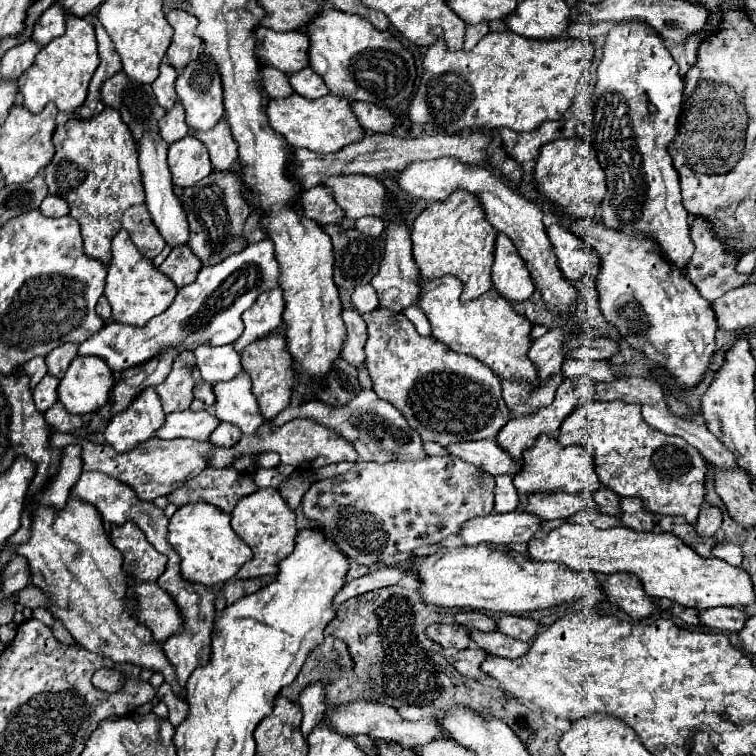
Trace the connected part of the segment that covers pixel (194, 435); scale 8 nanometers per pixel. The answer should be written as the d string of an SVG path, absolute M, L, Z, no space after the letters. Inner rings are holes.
M183 410L183 412L173 412L167 416L165 424L157 430L155 436L163 438L163 440L173 440L173 438L191 438L191 440L199 440L199 442L207 442L211 432L221 424L221 420L211 414L209 410L201 410L201 412L191 412L191 410Z

